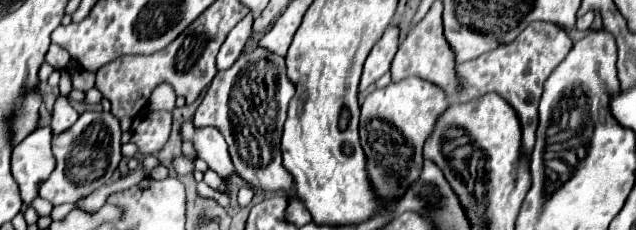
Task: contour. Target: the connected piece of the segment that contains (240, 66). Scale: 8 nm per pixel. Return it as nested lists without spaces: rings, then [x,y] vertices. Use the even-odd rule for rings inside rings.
[[[261,46],[243,54],[229,70],[213,78],[203,102],[195,112],[195,126],[215,126],[229,144],[235,172],[253,188],[283,190],[287,198],[295,196],[293,176],[281,164],[281,130],[289,100],[295,90],[285,74],[285,58]]]

